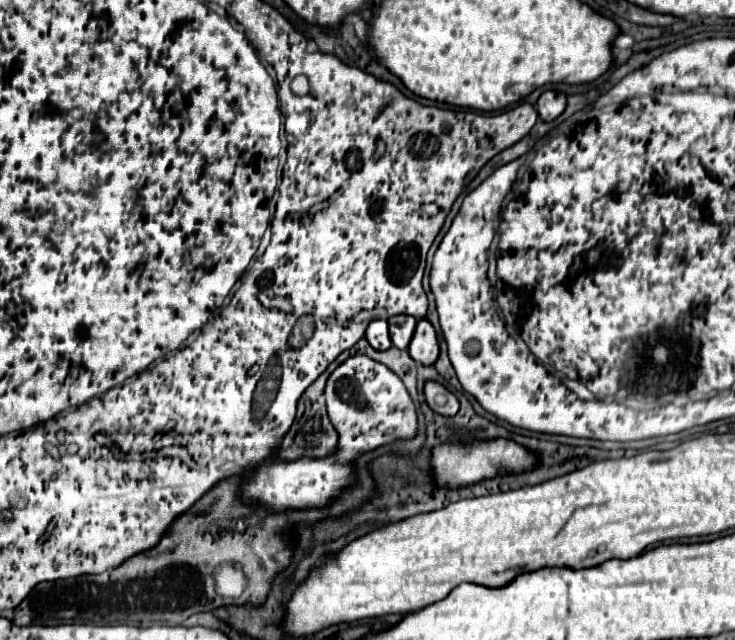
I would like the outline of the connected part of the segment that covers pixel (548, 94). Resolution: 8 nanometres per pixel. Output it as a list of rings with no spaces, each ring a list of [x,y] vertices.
[[[545,91],[539,101],[537,101],[537,111],[539,111],[539,117],[549,123],[549,121],[555,121],[563,111],[565,111],[565,95],[563,93],[557,93],[557,91]]]

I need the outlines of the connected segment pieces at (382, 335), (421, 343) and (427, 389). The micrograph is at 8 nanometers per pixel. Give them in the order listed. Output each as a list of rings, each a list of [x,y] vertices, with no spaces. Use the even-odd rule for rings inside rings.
[[[373,321],[373,323],[369,323],[365,337],[367,337],[367,341],[371,343],[373,349],[385,351],[385,349],[391,347],[391,337],[389,337],[387,321]]]
[[[421,319],[417,323],[415,335],[411,339],[409,345],[409,355],[413,355],[415,361],[423,363],[423,365],[433,365],[439,357],[439,341],[437,341],[437,333],[435,327],[431,325],[429,319]]]
[[[425,381],[423,395],[425,395],[427,405],[435,413],[441,413],[445,417],[453,417],[459,411],[457,397],[449,389],[445,389],[441,383],[437,383],[437,381]]]

